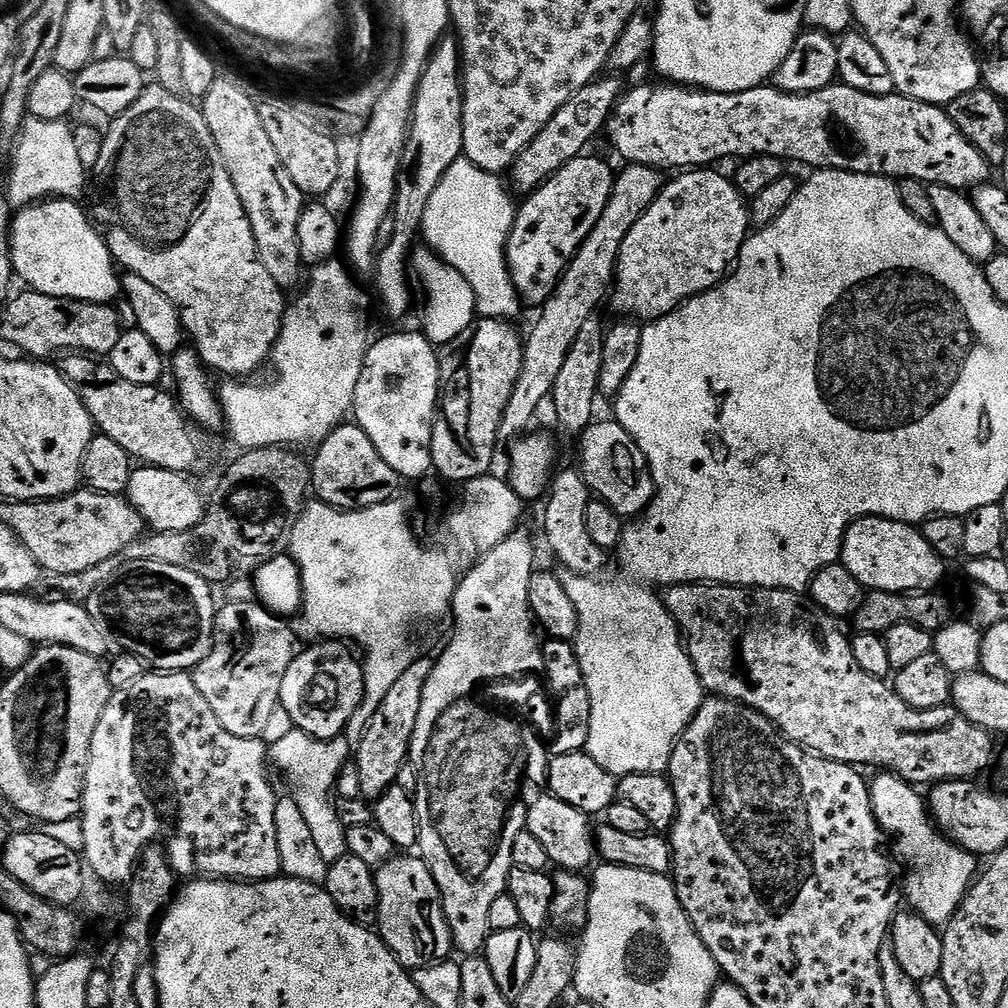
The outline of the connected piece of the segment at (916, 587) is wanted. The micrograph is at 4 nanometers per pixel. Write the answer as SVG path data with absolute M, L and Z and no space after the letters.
M862 516L848 527L842 563L863 588L874 592L931 592L941 587L946 568L946 561L926 542L919 527L881 516Z

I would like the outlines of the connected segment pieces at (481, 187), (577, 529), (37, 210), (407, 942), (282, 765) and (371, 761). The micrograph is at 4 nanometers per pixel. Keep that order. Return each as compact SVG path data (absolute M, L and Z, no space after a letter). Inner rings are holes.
M461 158L446 170L442 182L438 182L438 190L430 194L430 206L426 206L422 236L427 247L441 256L450 267L458 272L469 283L470 290L476 299L476 311L481 317L490 320L511 321L522 309L522 301L516 292L514 282L508 273L508 259L504 251L508 245L508 235L516 221L517 201L512 201L513 193L509 185L504 184L495 172L487 172L467 158Z
M568 468L565 472L557 471L550 481L546 492L548 505L544 508L544 536L548 539L548 548L556 555L556 560L573 576L600 578L608 568L609 553L596 545L590 538L584 521L584 511L590 499L590 484Z
M53 198L19 209L12 221L12 266L15 275L21 276L33 292L106 304L121 295L122 280L116 277L118 268L111 251L100 248L101 233L92 232L91 223L84 224L84 212L78 205L76 200ZM40 256L45 256L60 276L40 276Z
M397 854L387 860L381 868L375 869L375 874L378 886L378 914L376 915L378 935L384 939L388 949L396 955L398 962L404 968L411 970L449 959L454 952L452 931L446 922L438 882L434 882L434 874L430 874L426 862L416 854Z
M291 727L281 741L271 745L271 763L286 776L292 789L292 797L298 802L298 808L305 815L313 833L313 841L317 844L322 858L332 863L347 855L347 827L332 801L332 790L344 766L352 756L352 745L341 734L334 739L316 739L297 727Z
M418 658L410 666L410 670L404 671L398 677L398 682L390 686L385 701L374 712L374 717L367 724L363 738L355 747L354 764L356 762L361 790L359 793L370 802L374 802L390 785L396 783L399 768L407 761L418 713L424 704L422 690L426 690L426 678L430 678L435 665L435 659Z

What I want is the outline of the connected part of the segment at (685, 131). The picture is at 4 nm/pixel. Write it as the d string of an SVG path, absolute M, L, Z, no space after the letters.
M660 82L657 88L651 88L648 84L642 85L641 88L631 88L629 87L621 95L620 101L612 109L612 114L609 116L606 125L606 136L612 139L612 144L616 147L617 154L628 164L641 164L642 166L650 166L657 170L665 170L664 168L695 170L701 166L715 165L715 160L724 160L727 156L736 156L735 158L777 156L778 159L785 162L797 160L800 164L809 164L809 169L812 170L837 168L843 172L857 172L858 174L866 174L867 176L887 176L889 178L895 178L897 181L916 179L927 186L937 184L938 186L950 186L951 188L959 188L961 190L973 190L982 184L989 183L990 180L990 176L988 176L990 165L986 157L963 136L958 126L948 116L947 111L939 104L918 102L914 98L906 98L899 94L890 96L866 94L862 90L854 90L849 84L843 82L834 83L829 88L823 88L817 92L802 94L801 96L798 94L786 94L771 86L751 88L745 92L735 92L734 94L693 90L687 86L681 86L671 82Z

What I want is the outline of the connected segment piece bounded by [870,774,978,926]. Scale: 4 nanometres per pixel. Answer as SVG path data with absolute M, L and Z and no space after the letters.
M891 774L877 776L880 777L870 784L876 821L889 837L896 836L896 844L905 862L912 867L908 876L908 892L906 888L907 907L929 924L943 926L960 909L960 903L974 883L978 872L977 857L941 835L932 822L925 797L919 796L916 793L919 791L907 780Z

